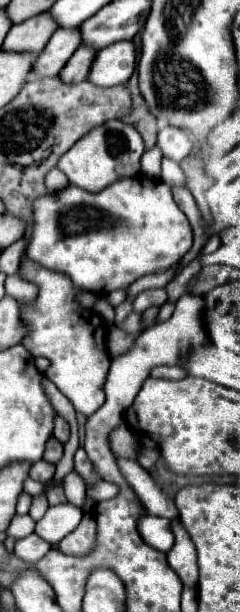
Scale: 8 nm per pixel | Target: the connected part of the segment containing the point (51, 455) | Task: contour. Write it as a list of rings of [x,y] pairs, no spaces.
[[[51,435],[49,441],[47,441],[47,445],[45,445],[43,459],[45,461],[51,461],[51,463],[57,463],[61,459],[61,455],[63,455],[63,445],[55,439],[55,435]]]

